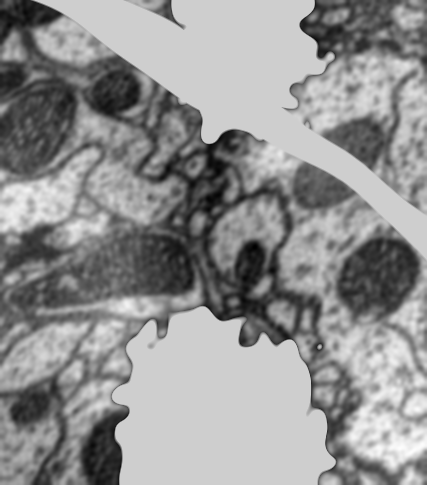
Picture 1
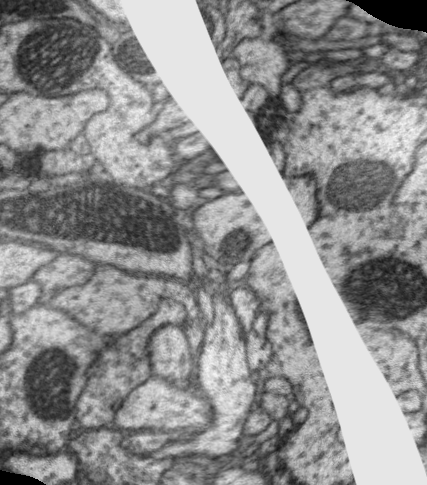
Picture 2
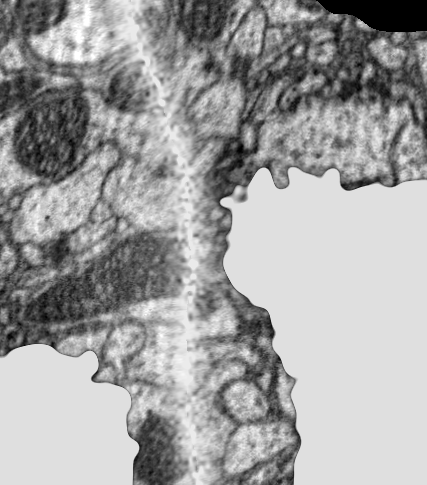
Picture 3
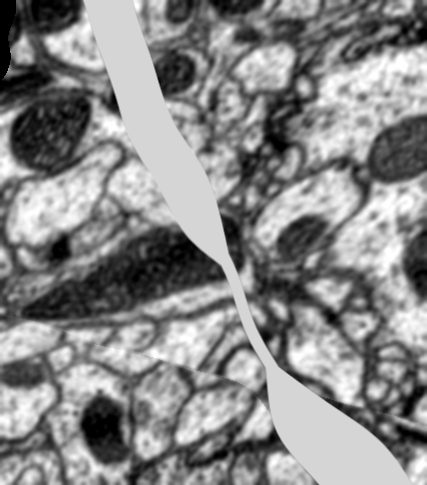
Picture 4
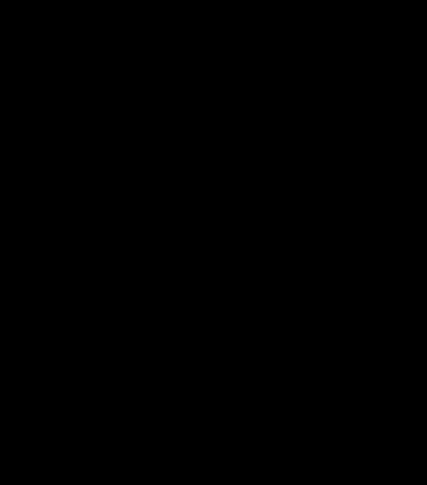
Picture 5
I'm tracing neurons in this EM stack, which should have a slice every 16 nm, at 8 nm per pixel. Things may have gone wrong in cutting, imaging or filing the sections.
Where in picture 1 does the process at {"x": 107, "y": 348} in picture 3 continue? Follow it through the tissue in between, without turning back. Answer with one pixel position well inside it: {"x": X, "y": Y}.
{"x": 107, "y": 334}

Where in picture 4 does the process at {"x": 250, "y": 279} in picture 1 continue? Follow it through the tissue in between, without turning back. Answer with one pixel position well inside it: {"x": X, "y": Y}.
{"x": 294, "y": 221}

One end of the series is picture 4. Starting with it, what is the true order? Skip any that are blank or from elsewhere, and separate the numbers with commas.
4, 3, 2, 1

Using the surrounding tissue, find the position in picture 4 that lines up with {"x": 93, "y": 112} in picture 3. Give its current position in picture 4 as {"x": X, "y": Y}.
{"x": 95, "y": 115}

